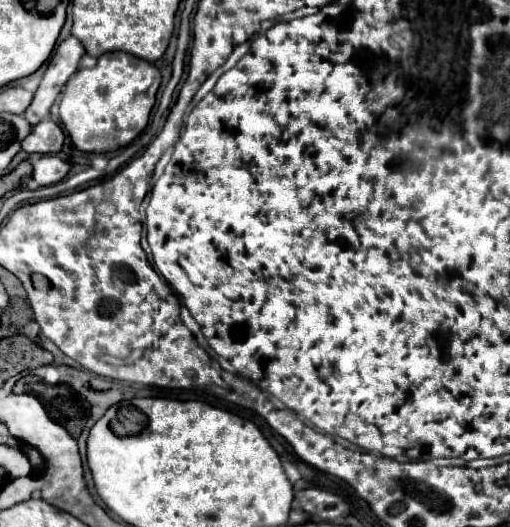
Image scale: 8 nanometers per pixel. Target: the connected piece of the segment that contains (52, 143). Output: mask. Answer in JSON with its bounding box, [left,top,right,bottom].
[23,121,65,153]

